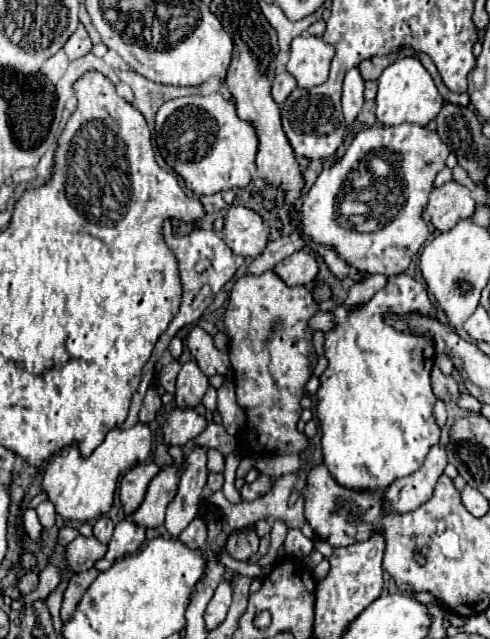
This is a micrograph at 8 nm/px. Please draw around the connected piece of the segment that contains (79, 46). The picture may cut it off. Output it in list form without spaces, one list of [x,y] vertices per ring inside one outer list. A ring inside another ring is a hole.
[[[80,24],[78,30],[76,30],[76,32],[70,36],[70,40],[66,42],[64,52],[66,52],[68,60],[78,60],[78,58],[82,58],[84,54],[88,54],[90,50],[92,50],[92,40],[90,40],[88,32],[84,30],[84,26]]]

